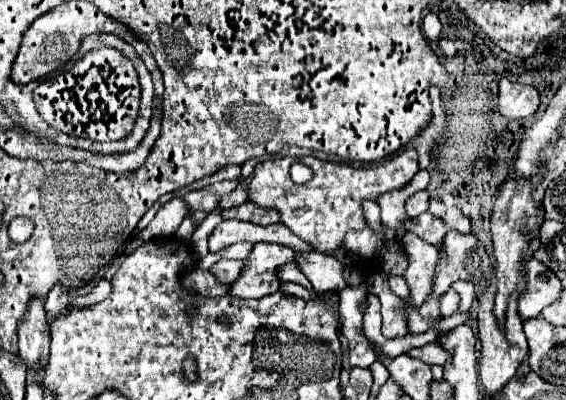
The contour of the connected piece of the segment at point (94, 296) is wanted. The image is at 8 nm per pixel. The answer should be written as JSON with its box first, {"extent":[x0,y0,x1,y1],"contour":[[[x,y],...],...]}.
{"extent":[71,280,111,308],"contour":[[[99,280],[99,284],[95,284],[89,294],[79,296],[71,305],[81,308],[81,306],[87,306],[87,304],[89,304],[89,306],[91,306],[91,304],[97,304],[97,302],[101,302],[101,300],[105,300],[105,298],[109,296],[109,290],[111,290],[111,284],[109,284],[107,280]]]}

